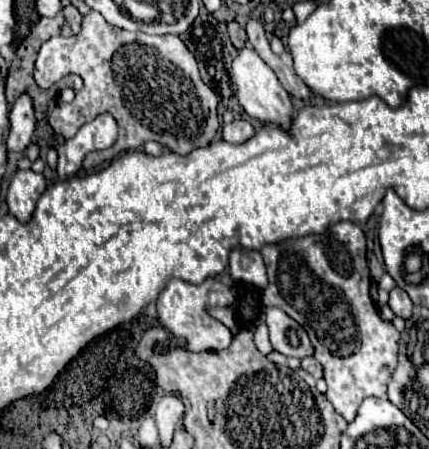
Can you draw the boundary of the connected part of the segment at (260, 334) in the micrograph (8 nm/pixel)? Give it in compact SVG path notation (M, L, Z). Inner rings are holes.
M260 323L260 325L256 327L256 331L254 331L254 341L256 341L256 347L258 347L264 355L272 353L272 345L270 345L268 331L266 331L266 325L264 325L264 323Z

